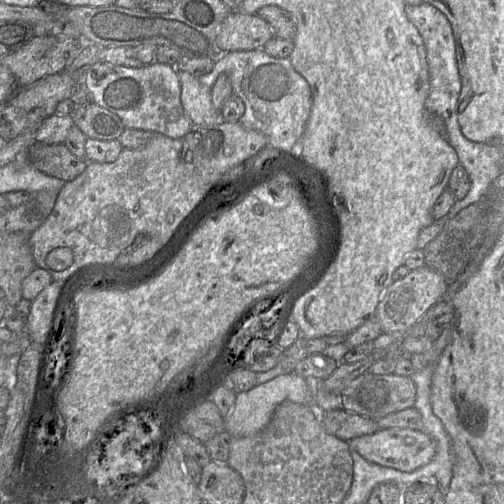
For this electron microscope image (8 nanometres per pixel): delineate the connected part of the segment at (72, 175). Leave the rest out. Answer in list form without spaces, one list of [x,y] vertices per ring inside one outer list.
[[[35,141],[29,147],[29,164],[64,182],[70,182],[82,174],[87,163],[73,155],[64,143],[46,144]]]

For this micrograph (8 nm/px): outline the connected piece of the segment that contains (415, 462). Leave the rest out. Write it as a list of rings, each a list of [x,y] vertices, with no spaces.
[[[409,428],[379,429],[373,434],[359,436],[347,442],[350,449],[358,452],[366,460],[404,472],[411,472],[428,464],[437,451],[435,440],[426,432]]]

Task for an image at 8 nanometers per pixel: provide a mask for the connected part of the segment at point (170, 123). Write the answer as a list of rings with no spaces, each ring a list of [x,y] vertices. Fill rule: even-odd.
[[[98,62],[84,74],[82,82],[92,95],[92,102],[113,112],[127,129],[160,133],[172,139],[183,139],[192,129],[181,104],[181,86],[177,70],[153,62],[141,68],[114,66]]]

